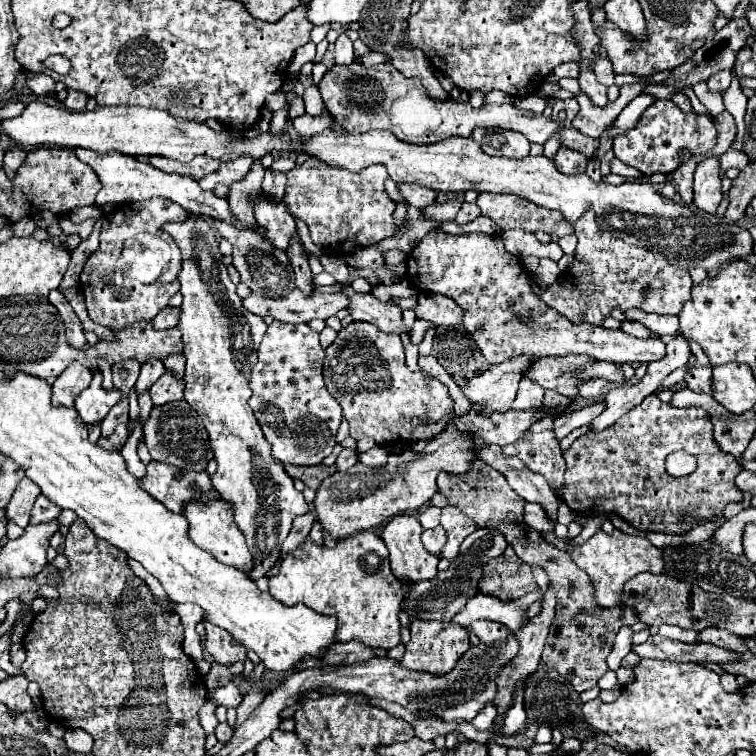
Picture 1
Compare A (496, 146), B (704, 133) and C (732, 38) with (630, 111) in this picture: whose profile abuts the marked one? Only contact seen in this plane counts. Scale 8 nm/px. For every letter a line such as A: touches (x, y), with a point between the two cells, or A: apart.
A: apart
B: touches (637, 120)
C: touches (651, 95)

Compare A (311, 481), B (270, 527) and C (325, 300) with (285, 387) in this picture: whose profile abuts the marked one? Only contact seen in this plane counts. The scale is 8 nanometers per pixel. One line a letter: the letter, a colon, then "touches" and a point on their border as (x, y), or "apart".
A: touches (302, 466)
B: touches (251, 406)
C: touches (290, 322)

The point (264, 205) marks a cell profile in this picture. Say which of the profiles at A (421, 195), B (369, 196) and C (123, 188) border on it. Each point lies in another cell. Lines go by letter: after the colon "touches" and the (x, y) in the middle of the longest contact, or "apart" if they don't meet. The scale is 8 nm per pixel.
A: apart
B: touches (286, 207)
C: touches (262, 228)

